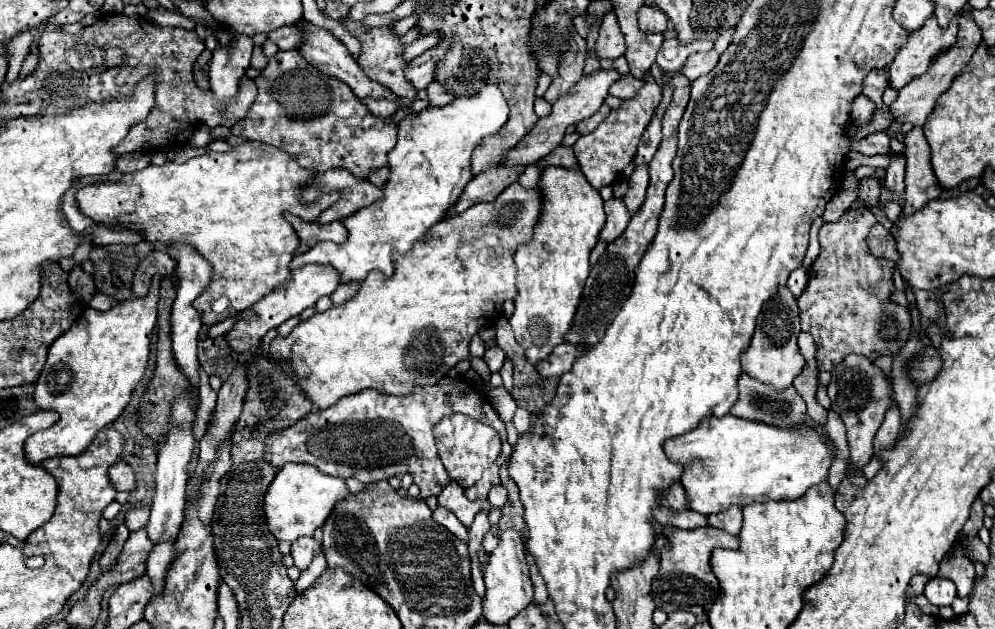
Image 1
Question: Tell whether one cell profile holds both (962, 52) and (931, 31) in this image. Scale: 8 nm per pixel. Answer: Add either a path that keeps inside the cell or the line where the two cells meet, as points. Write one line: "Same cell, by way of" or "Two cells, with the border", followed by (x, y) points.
Two cells, with the border (899, 91), (914, 78), (925, 74), (942, 52), (947, 52), (956, 45), (959, 32), (959, 17)

